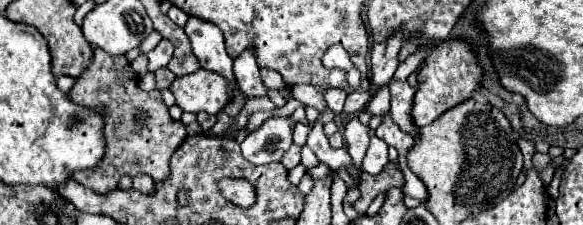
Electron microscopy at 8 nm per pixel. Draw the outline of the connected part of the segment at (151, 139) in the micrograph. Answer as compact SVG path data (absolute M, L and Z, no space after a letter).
M95 49L91 67L77 79L69 97L85 107L93 107L105 117L107 155L95 171L75 173L73 179L89 187L97 195L107 195L119 187L123 175L135 177L139 173L151 175L155 183L163 183L171 175L169 159L187 137L187 127L181 121L171 119L169 107L163 103L161 91L139 89L137 73L125 55L109 55L103 49Z

